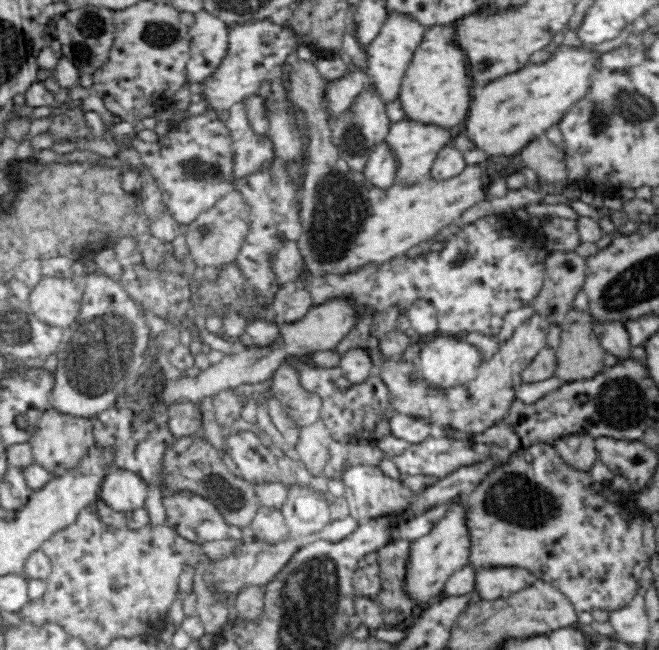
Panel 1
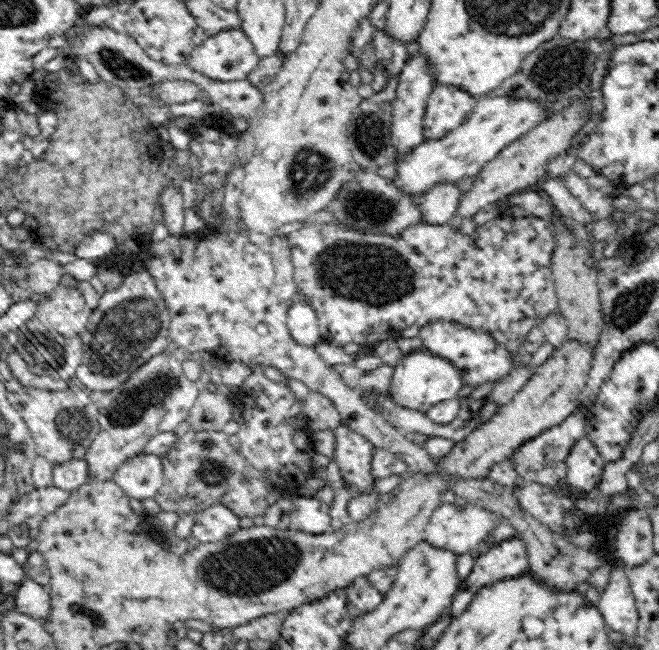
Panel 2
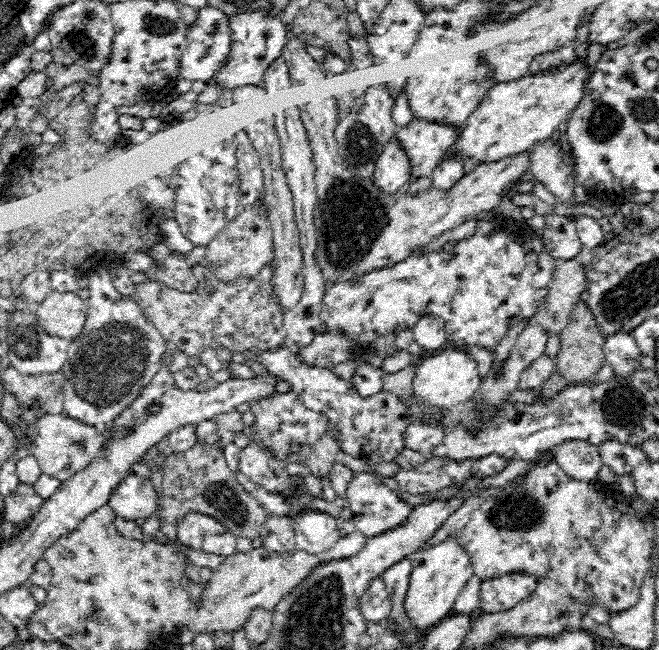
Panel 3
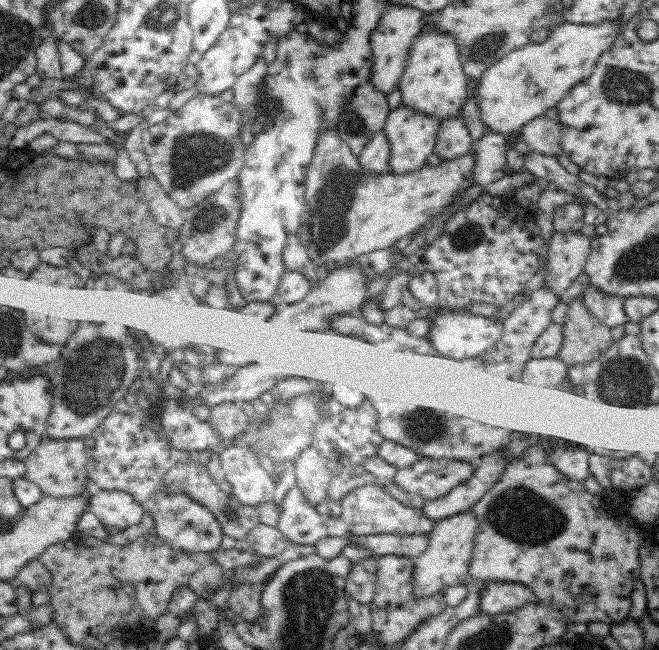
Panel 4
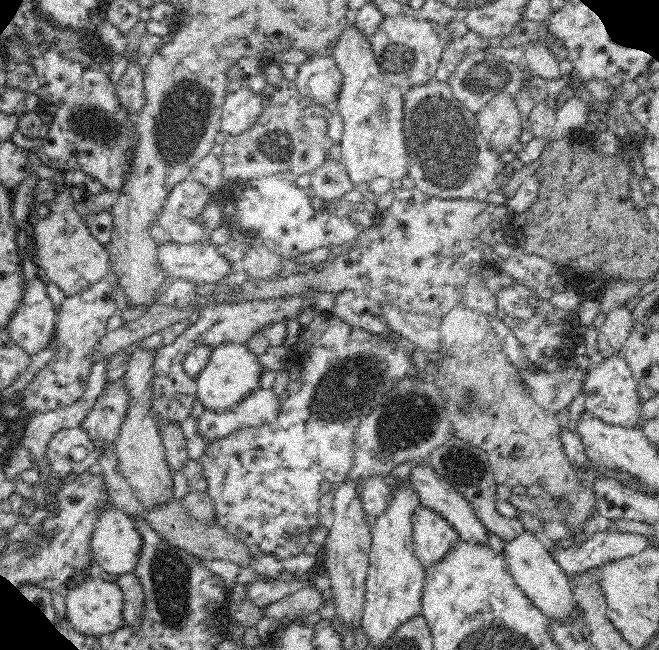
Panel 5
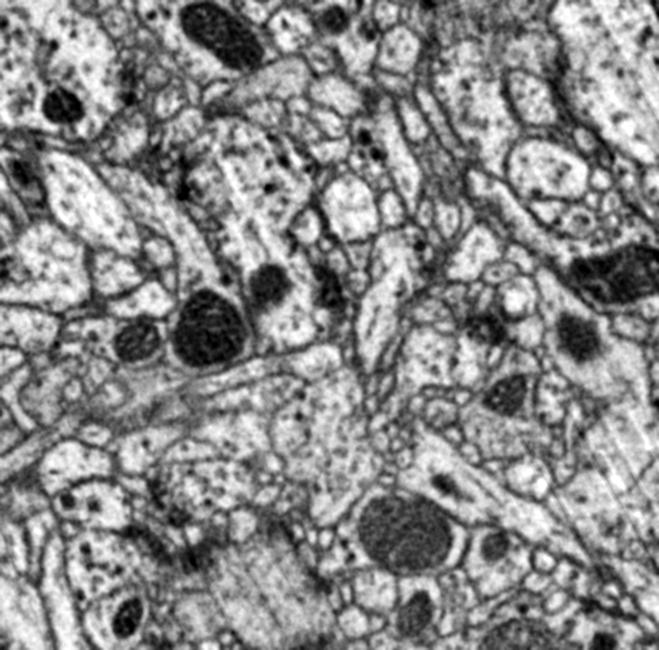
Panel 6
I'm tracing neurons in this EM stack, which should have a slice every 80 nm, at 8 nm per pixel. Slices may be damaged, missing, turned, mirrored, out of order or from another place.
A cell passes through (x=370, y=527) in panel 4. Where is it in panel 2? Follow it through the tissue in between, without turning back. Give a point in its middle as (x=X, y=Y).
(x=354, y=452)

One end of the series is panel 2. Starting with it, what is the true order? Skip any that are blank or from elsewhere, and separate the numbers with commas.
2, 5, 6, 3, 1, 4

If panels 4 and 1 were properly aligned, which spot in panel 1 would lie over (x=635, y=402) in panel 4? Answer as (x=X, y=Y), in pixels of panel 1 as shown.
(x=631, y=423)

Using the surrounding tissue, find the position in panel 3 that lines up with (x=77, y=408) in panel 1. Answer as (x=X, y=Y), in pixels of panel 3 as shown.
(x=81, y=419)

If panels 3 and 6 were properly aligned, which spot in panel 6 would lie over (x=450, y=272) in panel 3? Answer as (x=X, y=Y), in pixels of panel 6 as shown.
(x=244, y=224)

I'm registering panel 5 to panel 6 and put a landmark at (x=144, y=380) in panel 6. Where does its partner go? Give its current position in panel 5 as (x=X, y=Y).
(x=490, y=432)

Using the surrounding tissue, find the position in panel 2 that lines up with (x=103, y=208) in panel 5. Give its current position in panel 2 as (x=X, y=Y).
(x=369, y=577)

